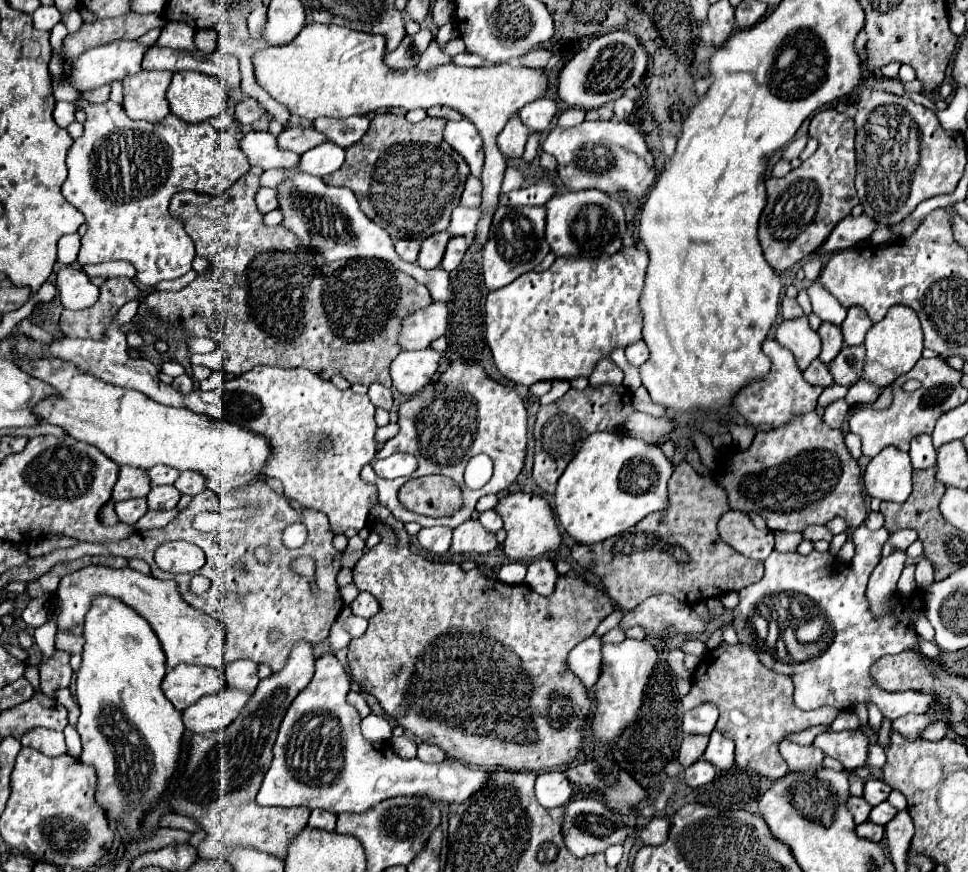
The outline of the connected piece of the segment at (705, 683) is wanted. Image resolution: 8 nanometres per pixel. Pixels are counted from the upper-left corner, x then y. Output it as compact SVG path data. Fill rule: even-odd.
M721 643L717 649L707 651L701 659L693 673L691 691L681 699L683 711L689 711L703 701L715 701L719 709L717 731L735 741L735 763L773 781L787 773L787 763L779 755L781 739L787 733L797 733L813 725L831 725L839 713L831 707L819 707L815 711L795 707L791 677L765 667L757 653L741 643Z

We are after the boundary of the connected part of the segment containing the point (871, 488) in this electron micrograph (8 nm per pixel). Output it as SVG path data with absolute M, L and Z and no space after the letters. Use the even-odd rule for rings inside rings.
M883 449L865 469L863 485L869 497L881 501L903 503L911 495L911 461L909 453L899 449Z

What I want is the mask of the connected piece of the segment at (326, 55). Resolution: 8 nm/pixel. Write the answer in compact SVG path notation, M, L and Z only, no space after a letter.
M313 23L287 45L257 49L251 57L257 83L279 103L283 103L291 115L313 121L317 117L345 119L351 115L367 115L371 111L383 111L389 107L429 109L433 105L447 105L467 117L483 137L485 167L483 167L483 219L477 227L475 241L485 245L491 227L491 217L497 209L499 189L507 159L499 153L495 139L505 127L507 119L527 103L539 99L547 89L547 77L543 71L519 69L509 63L483 65L483 67L459 67L455 63L439 65L431 71L405 69L395 71L385 65L385 37L363 31L353 31L339 25Z

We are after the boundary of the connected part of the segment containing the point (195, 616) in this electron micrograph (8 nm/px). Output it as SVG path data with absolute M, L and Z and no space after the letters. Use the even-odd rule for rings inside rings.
M85 567L61 579L61 585L57 591L57 599L61 599L61 613L59 613L59 625L57 625L57 637L55 637L57 649L69 651L69 653L83 651L83 635L75 637L71 635L69 629L75 625L83 625L83 617L91 601L103 593L125 601L129 607L135 607L135 611L149 621L151 629L157 633L161 647L165 651L167 667L177 667L179 663L193 663L193 665L209 665L219 671L225 669L225 661L223 661L225 631L221 629L221 625L215 619L207 617L205 613L191 609L179 597L175 581L159 581L133 569Z

